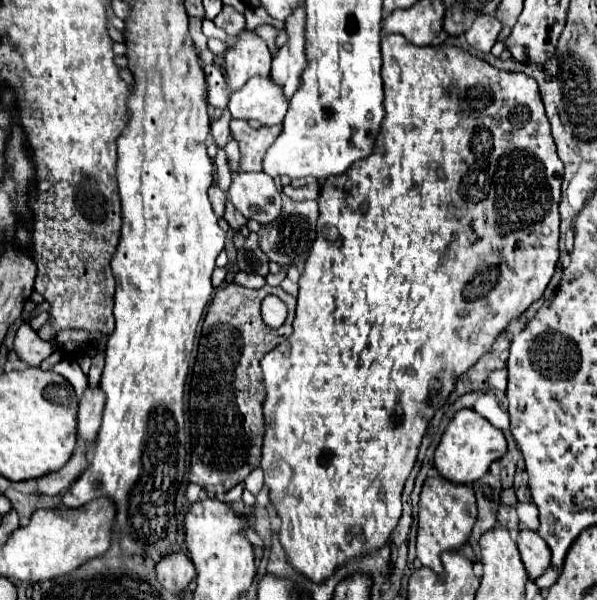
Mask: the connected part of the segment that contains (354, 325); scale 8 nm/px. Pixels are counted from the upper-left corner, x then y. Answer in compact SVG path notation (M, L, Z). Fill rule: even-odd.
M403 35L383 37L381 53L385 119L381 123L375 149L367 159L353 163L343 175L325 181L319 197L317 239L299 279L293 333L261 359L265 383L265 435L261 469L265 471L265 487L269 489L269 501L281 519L279 541L285 549L287 561L297 573L313 583L323 583L347 561L357 559L363 553L375 553L379 545L389 541L389 535L401 517L405 479L413 469L421 439L435 411L455 389L457 377L469 371L485 353L489 353L509 323L519 319L519 315L545 293L559 261L557 205L561 195L563 163L557 157L535 79L523 73L499 71L459 47L417 47L411 45ZM439 171L443 171L441 179L437 179ZM343 199L347 203L345 209L341 205Z

